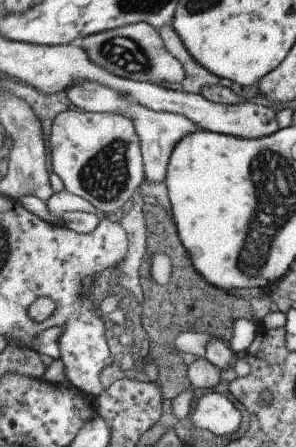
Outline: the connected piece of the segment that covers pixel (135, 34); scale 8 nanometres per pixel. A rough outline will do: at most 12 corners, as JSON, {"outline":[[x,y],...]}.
{"outline":[[144,22],[78,44],[92,62],[155,86],[182,84],[181,63]]}

